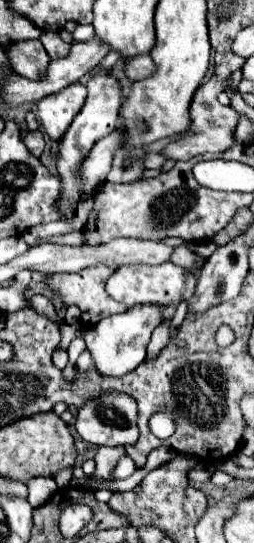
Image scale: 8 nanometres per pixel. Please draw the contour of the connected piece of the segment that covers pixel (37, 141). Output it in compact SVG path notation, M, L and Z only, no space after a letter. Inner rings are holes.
M40 130L28 132L28 136L24 138L24 144L26 144L26 148L28 148L32 154L40 156L42 150L44 150L44 136L42 136L42 132L40 132Z

